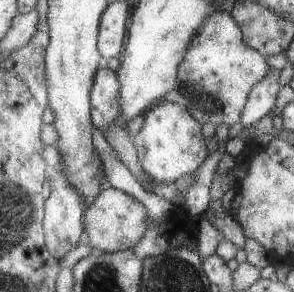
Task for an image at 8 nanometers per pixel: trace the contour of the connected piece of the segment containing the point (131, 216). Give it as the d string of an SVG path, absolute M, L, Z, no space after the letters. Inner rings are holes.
M109 186L103 189L97 200L91 204L91 208L86 210L84 243L105 253L129 250L141 242L141 238L147 232L149 220L147 208L135 196Z

